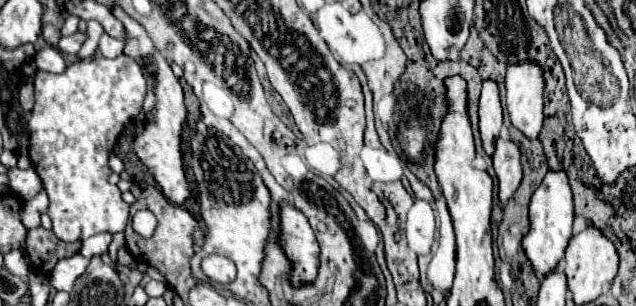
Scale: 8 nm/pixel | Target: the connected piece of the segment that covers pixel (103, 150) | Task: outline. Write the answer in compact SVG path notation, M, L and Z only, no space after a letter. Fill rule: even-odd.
M120 54L116 58L88 58L76 60L62 74L38 70L34 76L34 110L28 114L30 132L30 160L38 176L42 178L44 190L50 198L48 216L52 218L52 232L64 242L86 240L98 232L122 232L126 228L130 206L122 200L118 186L108 182L112 174L108 158L116 146L122 130L134 122L142 110L142 100L146 94L146 80L138 62L132 56Z

